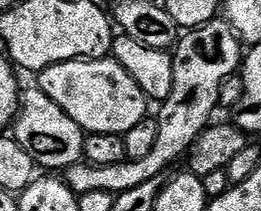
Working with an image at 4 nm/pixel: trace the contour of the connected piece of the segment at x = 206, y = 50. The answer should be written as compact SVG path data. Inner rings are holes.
M217 19L197 29L187 30L174 46L172 62L174 87L158 116L158 139L154 142L154 151L148 152L143 159L113 163L110 167L87 163L70 166L63 170L62 180L77 195L90 191L110 191L117 195L134 191L134 187L142 187L142 183L150 183L150 179L164 177L175 161L183 162L191 153L194 142L213 120L212 112L217 112L222 83L241 68L242 42L227 20Z

